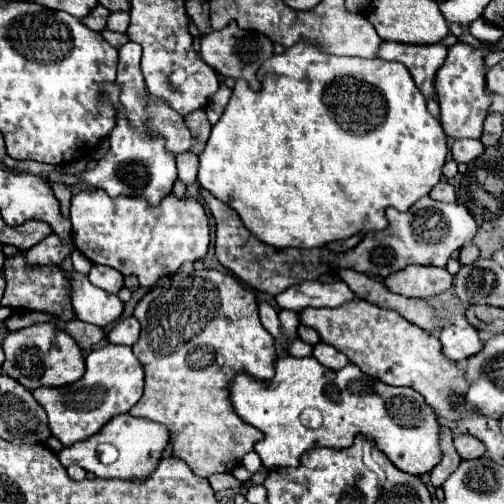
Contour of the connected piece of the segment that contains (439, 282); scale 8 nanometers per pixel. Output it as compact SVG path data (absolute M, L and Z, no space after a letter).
M408 266L400 272L392 272L384 280L386 288L396 294L404 294L410 298L430 298L442 294L452 286L454 276L448 274L446 268L424 268L424 266Z

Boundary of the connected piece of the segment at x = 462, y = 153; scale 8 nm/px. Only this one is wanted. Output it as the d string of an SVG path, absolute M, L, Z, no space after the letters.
M456 140L452 144L452 158L460 164L460 162L472 162L476 160L482 152L484 152L484 144L480 140Z

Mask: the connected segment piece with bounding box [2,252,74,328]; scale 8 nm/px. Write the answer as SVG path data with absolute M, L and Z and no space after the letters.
M20 252L18 256L6 258L2 274L6 278L6 292L2 298L2 306L52 312L52 314L60 316L60 320L62 320L58 324L58 328L64 328L64 322L74 318L72 306L70 306L70 282L58 266L28 266L28 264L24 264L24 252Z

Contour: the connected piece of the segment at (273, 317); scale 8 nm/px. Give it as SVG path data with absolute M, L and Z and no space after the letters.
M260 302L260 304L258 304L258 312L260 312L260 320L262 320L264 328L266 328L274 338L280 338L278 312L276 312L268 302Z

